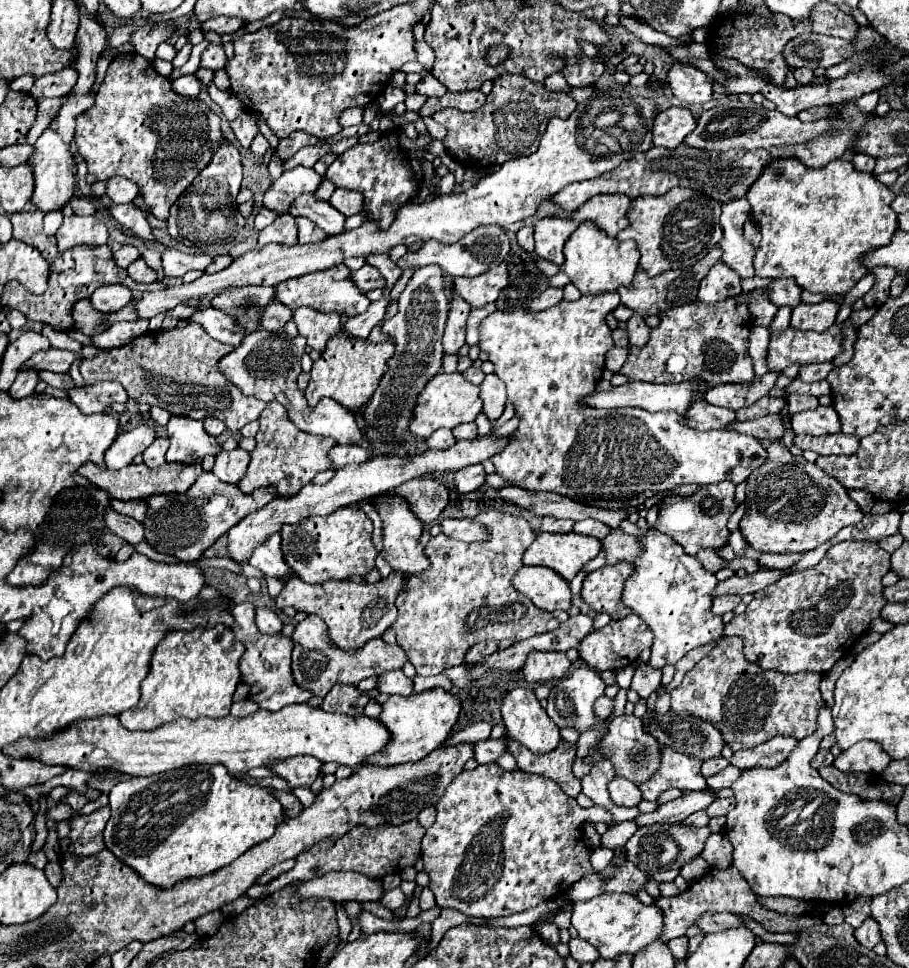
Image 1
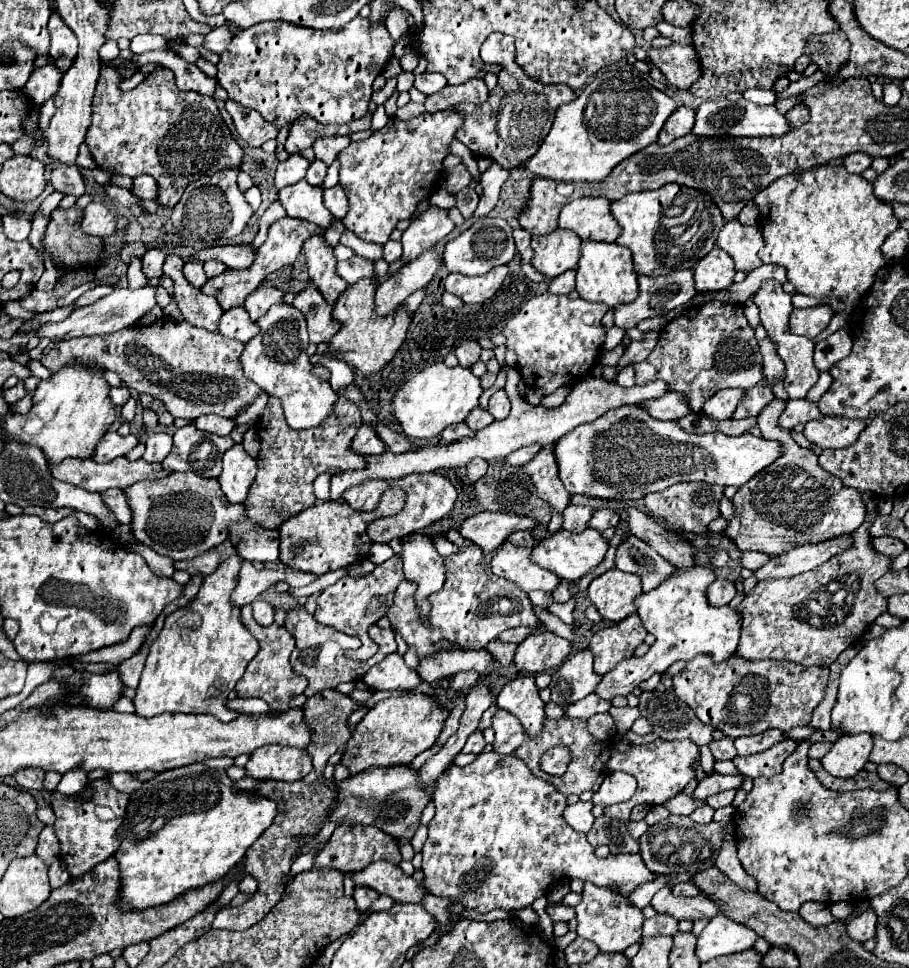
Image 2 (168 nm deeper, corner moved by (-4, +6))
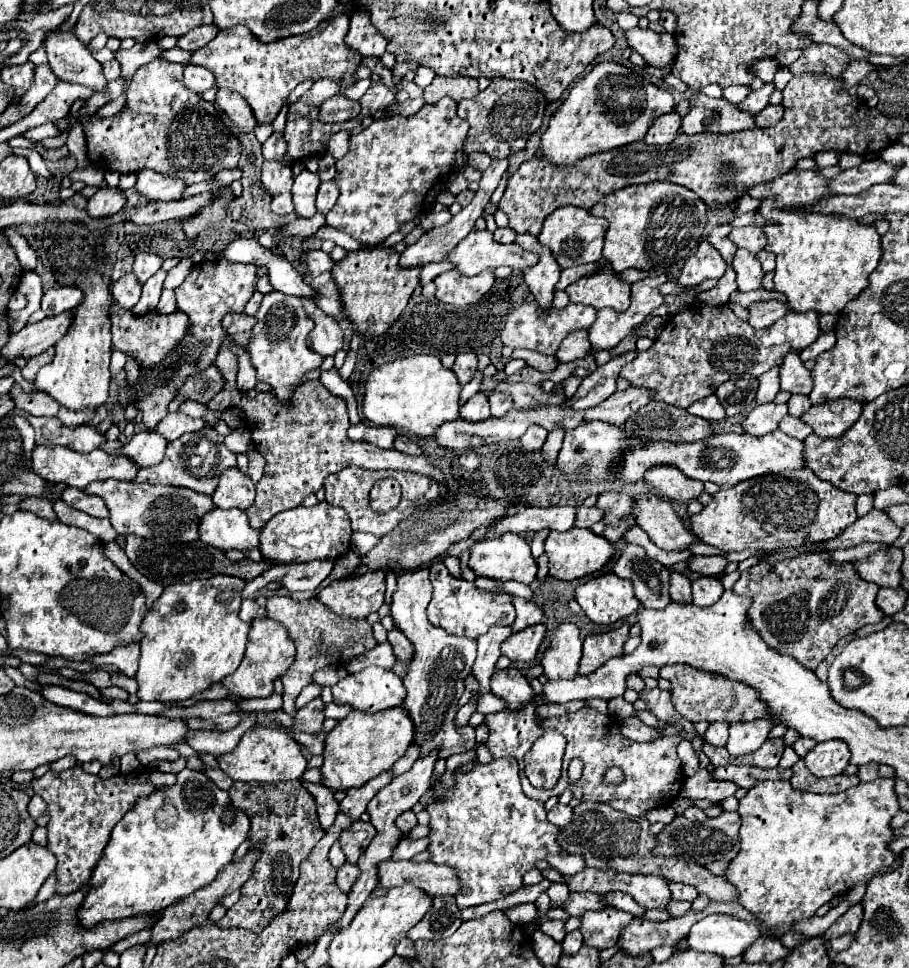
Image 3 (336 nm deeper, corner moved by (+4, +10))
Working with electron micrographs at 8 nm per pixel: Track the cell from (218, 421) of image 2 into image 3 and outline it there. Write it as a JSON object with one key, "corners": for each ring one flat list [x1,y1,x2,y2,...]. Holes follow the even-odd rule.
{"corners":[[180,411,176,413,168,413,160,423,158,423,158,433,166,439,166,441,174,441,184,433,192,433,192,431,200,431,204,429,204,421,202,419,194,419,188,417]]}

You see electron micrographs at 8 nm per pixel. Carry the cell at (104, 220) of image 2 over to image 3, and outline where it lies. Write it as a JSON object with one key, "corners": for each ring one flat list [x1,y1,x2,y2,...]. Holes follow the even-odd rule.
{"corners":[[100,187,90,199,88,199,88,213,92,217,108,217,118,213,126,205,126,195,120,187]]}

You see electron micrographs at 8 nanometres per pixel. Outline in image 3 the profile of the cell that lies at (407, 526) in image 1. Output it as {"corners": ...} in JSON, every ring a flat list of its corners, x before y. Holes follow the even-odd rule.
{"corners":[[428,569,406,571,398,577,398,589,392,595,390,617,394,625,408,637,412,643,414,655,408,665,408,673,404,675,404,687,408,689,408,697,402,707,408,711,414,723,414,739,420,747,420,757,438,751,438,759,448,759,456,753,464,753,476,747,474,727,456,727,456,711,458,699,464,693,464,679,472,673,472,663,476,659,476,641,468,637,456,637,446,633,440,627,434,627,426,619,426,607,430,603,432,585,428,579]]}

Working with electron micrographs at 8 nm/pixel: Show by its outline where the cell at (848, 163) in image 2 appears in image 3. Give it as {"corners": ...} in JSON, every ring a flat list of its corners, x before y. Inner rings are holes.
{"corners":[[820,151,820,155,814,155,812,159,816,161,818,167,832,167,832,165,838,165,840,151]]}

